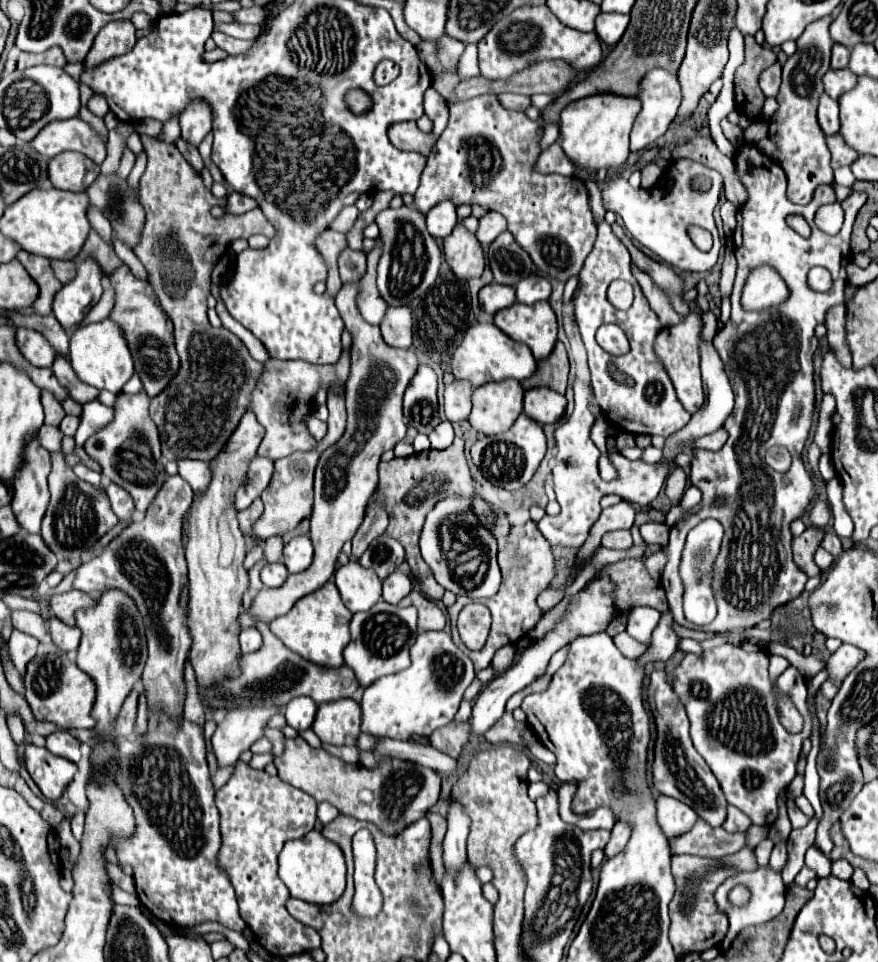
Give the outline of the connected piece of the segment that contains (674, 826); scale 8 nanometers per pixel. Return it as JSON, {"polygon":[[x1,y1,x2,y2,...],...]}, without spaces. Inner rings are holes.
{"polygon":[[658,795,656,819,666,837,676,837,676,835,682,835,684,831,690,831,692,825,696,823,698,815,696,815,696,811,692,811,692,807,684,805,682,801]]}

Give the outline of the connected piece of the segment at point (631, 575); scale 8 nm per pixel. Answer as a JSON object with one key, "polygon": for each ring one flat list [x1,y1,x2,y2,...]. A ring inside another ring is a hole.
{"polygon":[[644,557,610,563,602,567,596,577,608,577,612,581,614,605,620,613,638,605,650,605,660,613,668,611,664,589,658,581,650,579,644,567]]}

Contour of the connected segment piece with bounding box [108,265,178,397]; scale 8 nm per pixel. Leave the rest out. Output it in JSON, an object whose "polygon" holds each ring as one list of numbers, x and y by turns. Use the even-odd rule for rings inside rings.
{"polygon":[[122,265,110,273,108,281,114,287,116,293,116,303,110,311,110,319,120,327,128,349,134,359,134,369,138,377,142,379,142,385,150,397,158,395,170,379,178,371,178,353,174,349,174,335,172,335,172,323,162,311,156,293,152,291,148,281,142,281,132,275,128,265]]}

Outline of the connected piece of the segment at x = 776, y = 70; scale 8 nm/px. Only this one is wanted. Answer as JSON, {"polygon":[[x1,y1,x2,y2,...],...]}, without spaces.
{"polygon":[[774,63,768,69,762,71,760,75,760,89,764,91,766,97,776,97,778,89,780,89,780,73,782,73,782,65]]}

